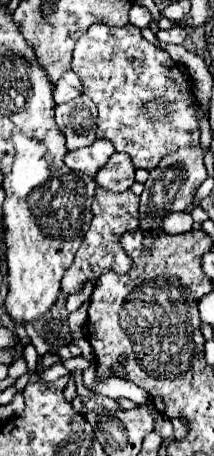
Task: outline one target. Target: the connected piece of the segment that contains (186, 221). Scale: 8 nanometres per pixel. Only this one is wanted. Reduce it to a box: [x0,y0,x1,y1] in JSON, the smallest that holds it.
[165,212,193,234]

